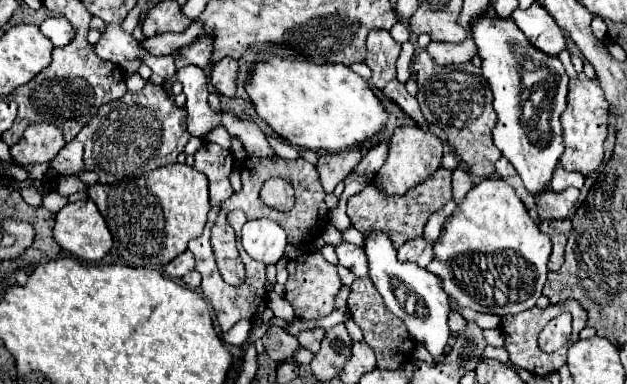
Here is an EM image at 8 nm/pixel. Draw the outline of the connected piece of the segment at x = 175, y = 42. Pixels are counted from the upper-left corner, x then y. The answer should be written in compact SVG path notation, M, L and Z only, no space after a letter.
M193 22L187 28L187 32L161 34L161 36L155 36L155 38L147 38L147 40L143 40L143 46L147 46L153 54L173 54L177 48L191 44L201 32L203 32L203 24Z

